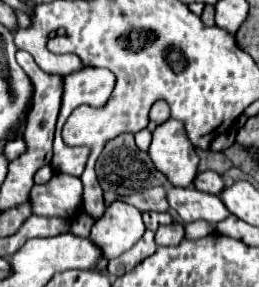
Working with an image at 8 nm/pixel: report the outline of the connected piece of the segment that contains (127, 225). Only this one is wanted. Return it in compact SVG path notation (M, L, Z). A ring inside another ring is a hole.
M112 202L104 218L92 226L90 240L100 248L102 258L112 260L130 250L146 232L142 214L124 202Z

